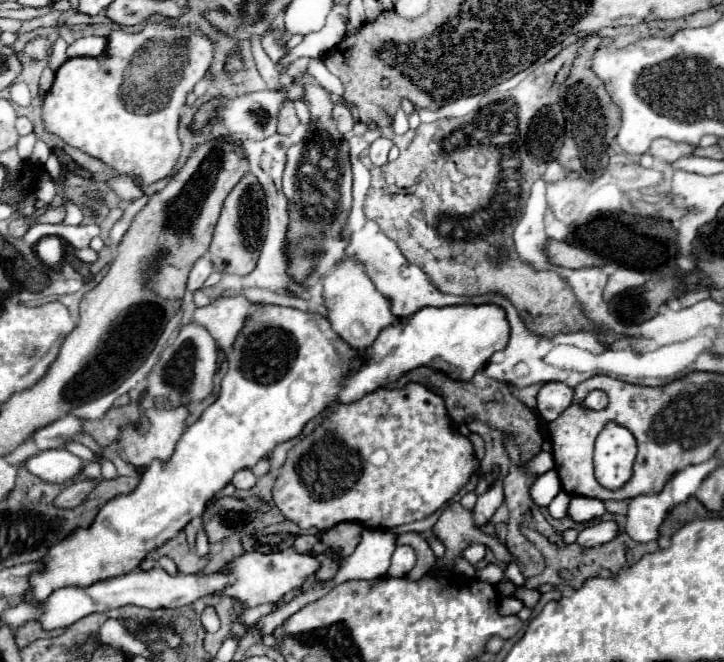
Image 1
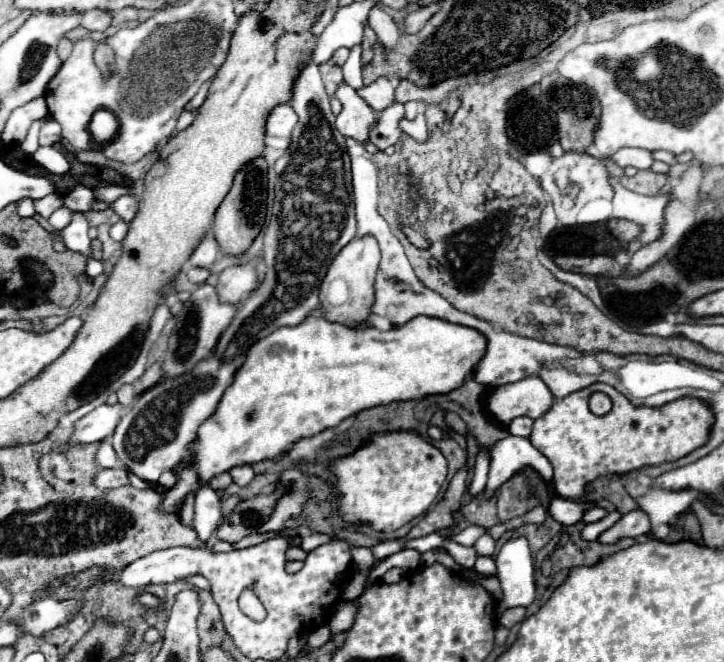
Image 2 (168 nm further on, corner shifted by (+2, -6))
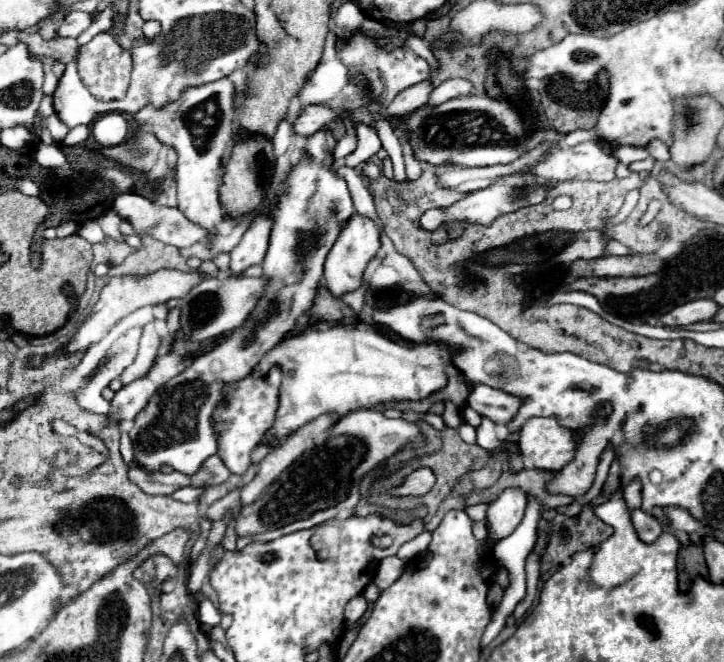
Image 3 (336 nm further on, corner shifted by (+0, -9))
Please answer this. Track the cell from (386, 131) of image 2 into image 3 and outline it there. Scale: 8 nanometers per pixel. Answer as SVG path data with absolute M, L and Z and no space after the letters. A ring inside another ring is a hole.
M425 79L413 87L407 87L391 101L391 105L385 109L385 115L389 117L391 123L395 123L395 119L401 119L403 115L415 111L417 107L423 107L429 101L431 91L433 91L431 79Z

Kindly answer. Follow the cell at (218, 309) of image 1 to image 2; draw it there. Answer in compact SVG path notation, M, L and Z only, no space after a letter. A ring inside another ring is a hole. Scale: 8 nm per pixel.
M239 264L223 270L217 282L217 296L223 304L241 306L243 300L257 288L257 270L255 264Z

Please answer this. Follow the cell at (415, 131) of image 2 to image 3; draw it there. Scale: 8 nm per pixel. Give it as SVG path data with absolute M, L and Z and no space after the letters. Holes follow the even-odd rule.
M449 79L449 81L441 83L439 87L435 87L431 97L433 97L433 103L439 105L439 103L445 103L447 99L453 99L453 97L459 97L459 95L467 95L471 91L473 91L473 83L471 81L467 81L467 79Z

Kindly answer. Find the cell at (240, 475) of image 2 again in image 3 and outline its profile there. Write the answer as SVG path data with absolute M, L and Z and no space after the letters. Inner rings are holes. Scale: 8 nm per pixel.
M271 367L265 375L247 375L245 379L223 387L223 401L213 411L213 429L217 431L219 457L235 475L243 475L251 467L251 453L271 429L279 407L281 369Z

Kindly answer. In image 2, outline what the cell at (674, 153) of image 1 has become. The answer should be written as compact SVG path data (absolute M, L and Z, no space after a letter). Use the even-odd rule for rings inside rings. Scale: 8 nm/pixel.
M621 148L613 156L609 156L609 160L619 164L621 168L635 166L637 170L649 170L653 166L653 162L655 162L653 152L645 150L645 148Z

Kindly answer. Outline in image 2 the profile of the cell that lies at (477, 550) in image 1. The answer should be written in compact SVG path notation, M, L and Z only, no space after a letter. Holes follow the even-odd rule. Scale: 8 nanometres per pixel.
M483 534L473 548L477 550L477 556L491 556L495 550L495 540L489 534Z

